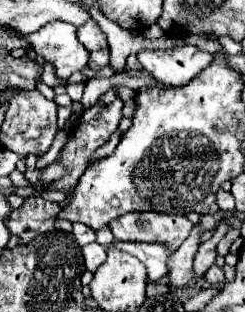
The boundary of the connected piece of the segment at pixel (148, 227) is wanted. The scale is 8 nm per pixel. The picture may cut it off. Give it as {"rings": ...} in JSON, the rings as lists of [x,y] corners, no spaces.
{"rings":[[[130,211],[108,225],[118,241],[164,243],[176,251],[190,235],[192,221],[184,215],[164,215],[156,211]]]}

